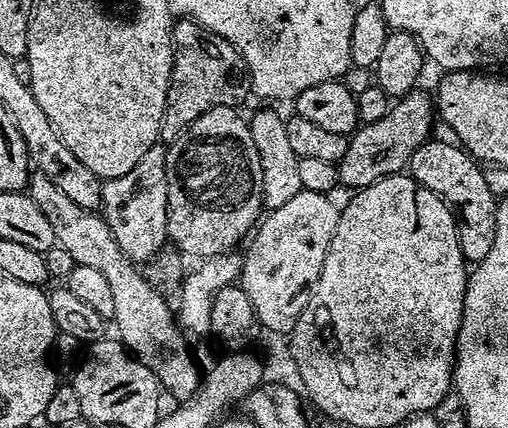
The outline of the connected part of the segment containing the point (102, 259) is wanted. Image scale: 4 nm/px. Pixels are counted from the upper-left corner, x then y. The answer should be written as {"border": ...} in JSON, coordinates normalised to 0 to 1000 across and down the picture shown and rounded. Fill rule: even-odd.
{"border":[[[77,402],[61,409],[51,451],[63,460],[67,477],[75,477],[75,486],[83,486],[91,514],[98,514],[106,530],[112,568],[140,591],[148,619],[193,626],[193,636],[217,654],[217,682],[224,692],[224,759],[236,769],[234,797],[274,836],[281,855],[307,874],[307,890],[329,918],[333,911],[350,930],[346,935],[378,928],[396,902],[398,864],[386,857],[384,841],[362,811],[364,783],[350,759],[348,736],[341,717],[339,724],[331,717],[333,699],[291,661],[285,633],[258,612],[240,579],[232,579],[203,507],[191,493],[146,477],[146,467],[138,467],[138,458],[106,430],[106,421]]]}

